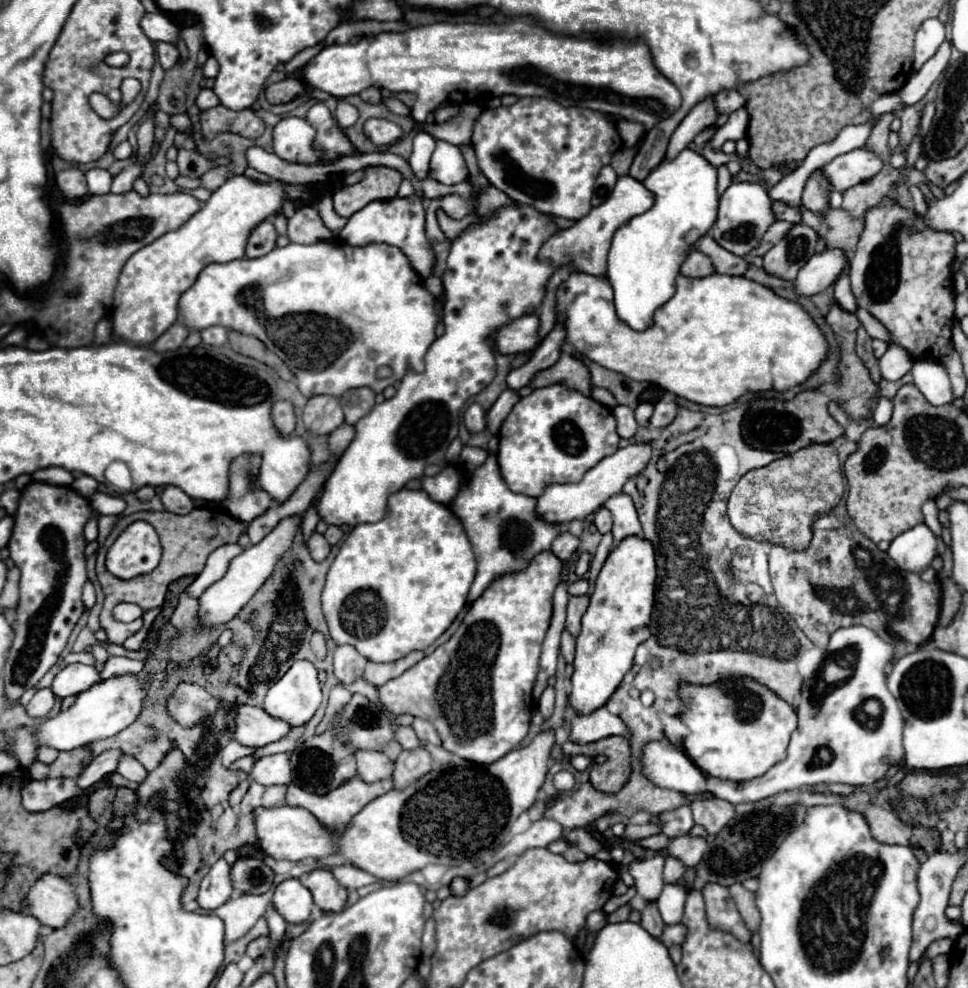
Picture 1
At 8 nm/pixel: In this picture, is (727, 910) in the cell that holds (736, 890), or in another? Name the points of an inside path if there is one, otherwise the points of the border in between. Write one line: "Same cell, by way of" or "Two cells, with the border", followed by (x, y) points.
Two cells, with the border (728, 886), (730, 894), (733, 895), (734, 902), (737, 904), (737, 909), (741, 913), (741, 917), (754, 934)

